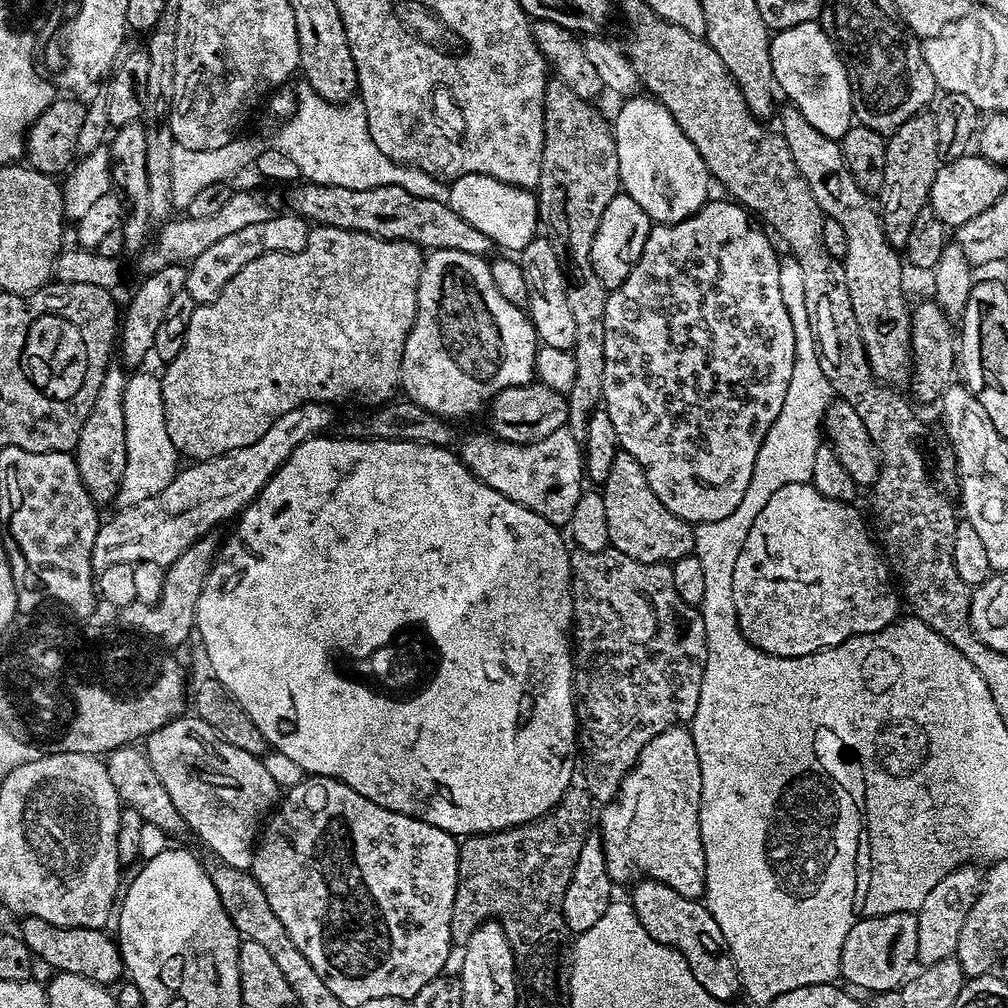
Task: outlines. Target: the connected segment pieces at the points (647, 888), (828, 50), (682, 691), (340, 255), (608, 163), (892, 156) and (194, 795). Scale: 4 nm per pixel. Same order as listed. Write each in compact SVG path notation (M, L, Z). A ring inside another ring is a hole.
M644 878L636 886L630 896L630 903L637 914L638 922L645 928L647 934L658 942L678 950L678 954L686 958L690 974L698 978L706 994L719 1000L735 1001L735 996L738 994L740 996L742 992L739 972L735 968L726 937L722 935L718 922L714 922L714 914L710 914L708 905L700 900L686 898L678 894L678 890L657 880Z
M811 20L779 29L772 36L768 53L775 87L792 99L789 100L791 107L797 108L814 130L822 130L826 138L839 142L854 123L852 87L841 53L826 34L823 24Z
M611 546L603 548L600 552L576 550L571 553L570 559L572 561L572 631L570 636L574 641L572 695L576 701L578 752L582 760L584 756L582 787L592 795L593 801L597 805L603 806L616 799L625 774L636 765L642 750L655 736L662 734L667 728L677 727L681 722L691 722L694 718L694 714L698 710L698 698L702 690L702 674L708 657L706 626L699 607L682 602L682 598L678 598L678 590L674 590L674 574L669 565L638 562Z
M316 226L308 233L308 241L301 252L271 252L262 254L262 258L254 258L254 262L246 262L230 282L214 298L214 302L196 305L190 326L186 326L186 342L182 350L178 350L178 358L167 361L165 372L162 372L160 385L164 399L164 417L166 418L166 434L170 434L170 442L174 442L177 453L181 457L189 456L189 461L209 460L218 454L226 454L230 450L238 450L242 446L250 446L250 442L258 442L286 410L294 410L306 403L332 404L336 400L344 400L357 392L360 396L369 396L374 402L389 399L392 391L397 391L400 383L400 367L402 366L402 350L406 346L406 338L414 326L416 303L418 302L418 278L422 274L425 253L416 244L405 240L383 240L374 234L362 234L342 230L334 226Z
M555 78L549 79L546 90L544 91L544 149L542 150L542 174L538 185L538 203L540 206L540 224L546 231L546 238L554 246L554 254L558 254L558 262L564 268L564 281L566 282L566 302L570 306L570 314L574 317L574 346L570 350L574 358L574 386L570 386L568 391L568 423L566 425L569 432L574 434L574 438L583 441L586 438L588 429L588 419L592 413L601 407L604 399L604 375L606 374L606 302L608 301L609 289L605 288L602 278L594 274L592 265L592 247L594 246L594 234L598 234L598 222L602 222L602 214L606 211L606 205L610 203L610 198L614 198L621 191L620 175L618 174L618 150L616 149L616 137L610 127L610 120L603 116L596 109L595 103L578 98L566 82Z
M925 110L902 122L902 126L887 137L884 157L886 166L882 174L882 190L878 194L878 211L884 222L886 238L897 250L904 250L908 247L910 230L914 230L914 218L928 207L930 186L942 163L933 113Z
M181 714L166 726L151 732L146 737L146 755L154 774L158 774L158 782L166 786L166 794L170 794L190 832L192 828L193 834L216 855L219 863L251 869L252 853L262 831L262 821L277 807L282 792L270 778L261 757L246 754L246 750L238 750L238 746L230 746L230 742L222 742L222 738L218 738L218 734L214 734L214 730L210 730L210 726L195 714Z

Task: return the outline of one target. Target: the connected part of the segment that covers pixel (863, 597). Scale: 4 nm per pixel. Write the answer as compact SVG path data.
M789 482L786 486L782 486L782 490L774 490L774 494L770 494L770 502L766 502L766 506L762 506L762 514L758 514L758 518L754 518L754 526L750 526L750 534L746 534L746 542L742 542L742 554L738 554L738 562L734 562L735 627L742 630L742 634L747 638L749 644L771 656L805 656L820 652L823 648L833 648L847 640L859 638L867 632L881 632L886 626L896 623L901 615L902 600L898 595L897 585L890 575L890 569L866 520L865 524L856 506L826 498L811 482L804 482L804 484Z

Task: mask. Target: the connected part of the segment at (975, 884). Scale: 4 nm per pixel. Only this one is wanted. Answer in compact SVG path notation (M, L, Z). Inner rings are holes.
M968 864L963 868L956 868L930 894L926 894L926 902L922 902L920 911L916 913L918 922L918 950L917 961L927 966L934 962L953 959L958 946L958 934L962 934L962 925L966 922L966 914L977 901L983 884L983 873L975 865Z

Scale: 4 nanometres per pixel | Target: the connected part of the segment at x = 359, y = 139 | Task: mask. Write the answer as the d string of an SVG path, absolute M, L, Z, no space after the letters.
M301 87L296 92L296 109L290 119L279 125L280 133L274 140L274 146L282 150L282 154L295 162L300 168L300 175L309 184L325 184L326 186L346 186L350 190L370 190L378 186L402 186L402 190L410 190L418 198L430 198L434 202L448 202L448 184L439 176L432 176L420 168L413 168L396 163L395 160L386 158L374 146L368 129L368 119L364 113L364 105L359 99L353 98L341 105L326 102L313 88Z

